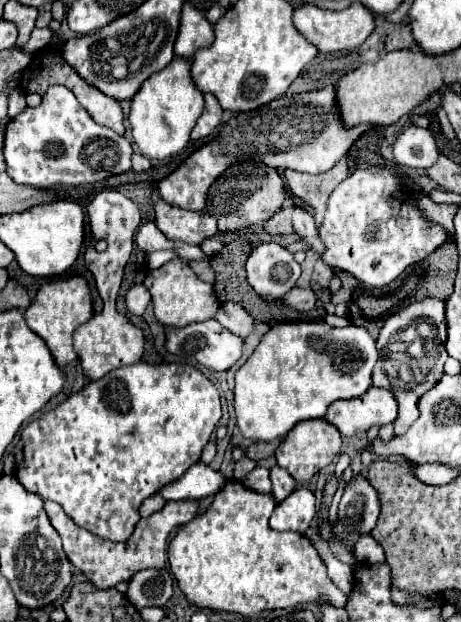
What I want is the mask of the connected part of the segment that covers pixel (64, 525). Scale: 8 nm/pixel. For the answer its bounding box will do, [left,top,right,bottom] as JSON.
[44,500,200,590]

